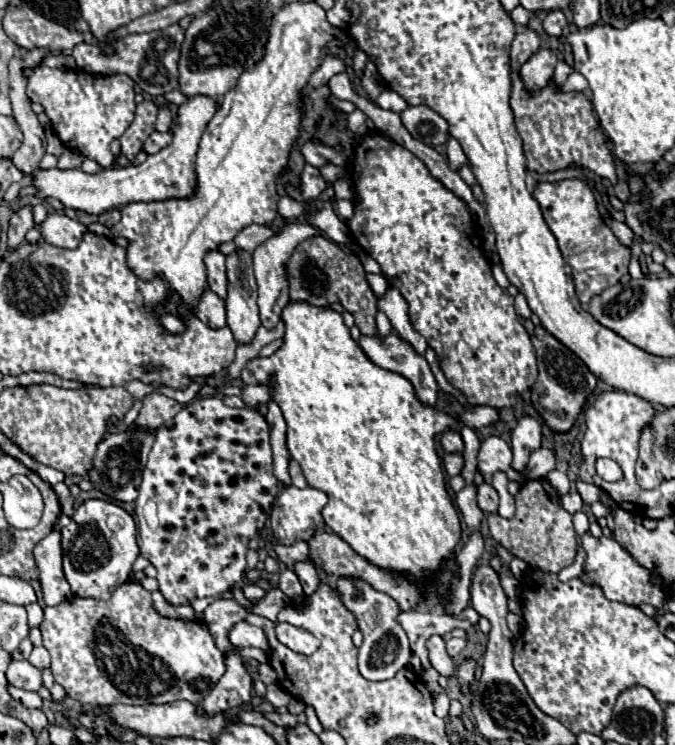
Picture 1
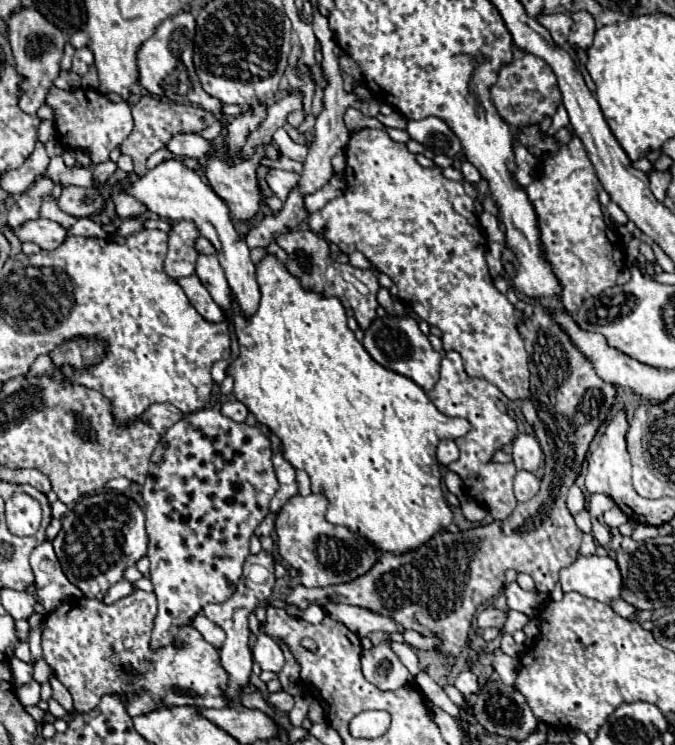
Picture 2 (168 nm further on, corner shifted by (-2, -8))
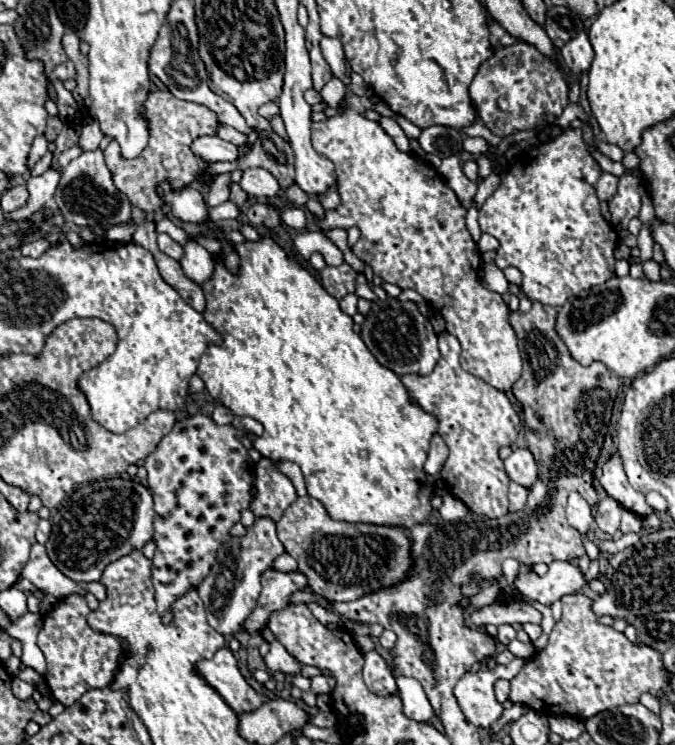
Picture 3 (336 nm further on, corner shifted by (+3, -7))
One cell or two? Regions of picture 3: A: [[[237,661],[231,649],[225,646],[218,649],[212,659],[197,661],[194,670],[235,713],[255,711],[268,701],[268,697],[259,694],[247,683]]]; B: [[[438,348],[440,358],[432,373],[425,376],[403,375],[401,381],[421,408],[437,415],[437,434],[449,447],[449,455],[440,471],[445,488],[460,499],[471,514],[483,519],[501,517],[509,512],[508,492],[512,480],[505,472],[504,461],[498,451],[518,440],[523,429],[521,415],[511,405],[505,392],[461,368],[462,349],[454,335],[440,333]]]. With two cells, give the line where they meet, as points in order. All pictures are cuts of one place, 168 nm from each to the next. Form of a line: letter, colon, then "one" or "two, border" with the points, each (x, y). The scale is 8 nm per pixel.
A: one
B: one

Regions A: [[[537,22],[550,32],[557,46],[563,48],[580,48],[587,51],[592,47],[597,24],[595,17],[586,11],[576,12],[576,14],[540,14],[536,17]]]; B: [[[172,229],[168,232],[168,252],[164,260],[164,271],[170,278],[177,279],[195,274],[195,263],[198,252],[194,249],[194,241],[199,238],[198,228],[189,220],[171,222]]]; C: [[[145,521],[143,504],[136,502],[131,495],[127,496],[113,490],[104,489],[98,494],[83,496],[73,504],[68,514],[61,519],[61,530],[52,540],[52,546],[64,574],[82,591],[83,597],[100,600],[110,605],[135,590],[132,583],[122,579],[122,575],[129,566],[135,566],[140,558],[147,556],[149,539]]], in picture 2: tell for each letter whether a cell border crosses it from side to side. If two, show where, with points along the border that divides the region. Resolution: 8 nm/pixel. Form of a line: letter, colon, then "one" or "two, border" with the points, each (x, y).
A: two, border (570, 15), (573, 23), (566, 40), (567, 45)
B: one
C: two, border (122, 579), (116, 581), (105, 592), (103, 600)

